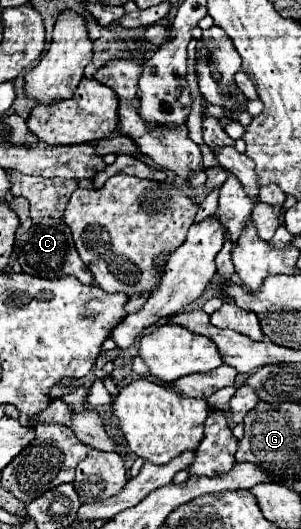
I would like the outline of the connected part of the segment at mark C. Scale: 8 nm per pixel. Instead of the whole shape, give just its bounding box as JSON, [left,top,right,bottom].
[17,218,93,284]

